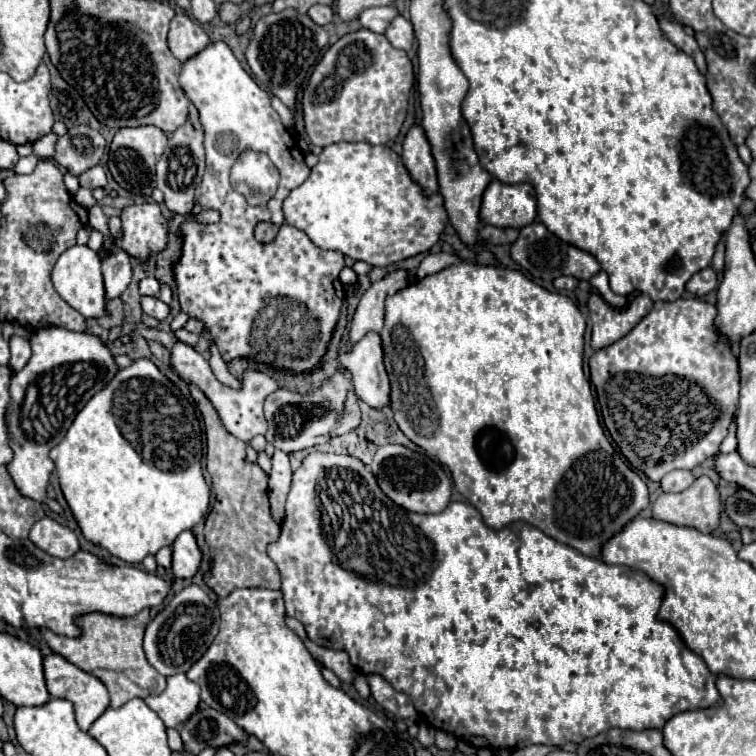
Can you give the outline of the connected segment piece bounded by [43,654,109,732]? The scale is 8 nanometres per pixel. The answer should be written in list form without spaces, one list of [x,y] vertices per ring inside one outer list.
[[[59,654],[45,656],[43,658],[43,674],[45,674],[45,684],[47,684],[47,690],[51,696],[73,702],[77,724],[83,732],[87,732],[89,726],[109,708],[109,694],[107,694],[107,688],[103,686],[103,682],[97,680],[95,676],[83,672],[75,664],[67,662],[63,656],[59,656]]]

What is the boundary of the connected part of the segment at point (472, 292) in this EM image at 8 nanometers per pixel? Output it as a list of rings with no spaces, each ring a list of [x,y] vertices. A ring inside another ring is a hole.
[[[459,262],[423,280],[417,280],[385,302],[385,328],[381,332],[385,368],[391,380],[391,410],[401,432],[421,446],[425,452],[435,454],[441,464],[451,470],[455,488],[481,512],[487,526],[501,530],[511,522],[527,522],[543,530],[547,536],[579,550],[585,556],[599,556],[601,546],[617,534],[631,518],[635,518],[649,504],[649,490],[645,480],[623,462],[621,454],[609,444],[595,410],[591,382],[583,374],[583,334],[585,318],[573,300],[565,294],[549,292],[529,280],[521,270],[511,270],[497,264],[469,264]]]

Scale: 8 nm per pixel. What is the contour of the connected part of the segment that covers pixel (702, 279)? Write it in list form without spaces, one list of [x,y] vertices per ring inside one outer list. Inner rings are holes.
[[[709,266],[709,268],[705,268],[705,270],[699,270],[689,282],[687,282],[687,286],[685,286],[685,290],[689,292],[689,294],[693,294],[693,296],[705,296],[705,294],[709,294],[711,290],[715,290],[717,288],[717,274],[715,274],[715,270]]]

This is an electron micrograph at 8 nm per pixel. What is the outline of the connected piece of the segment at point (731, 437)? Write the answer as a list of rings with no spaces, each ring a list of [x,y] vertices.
[[[733,418],[731,426],[729,426],[729,434],[727,434],[727,438],[723,440],[723,444],[721,444],[721,452],[735,452],[735,450],[737,450],[735,430],[737,430],[737,426],[735,426],[735,418]]]

